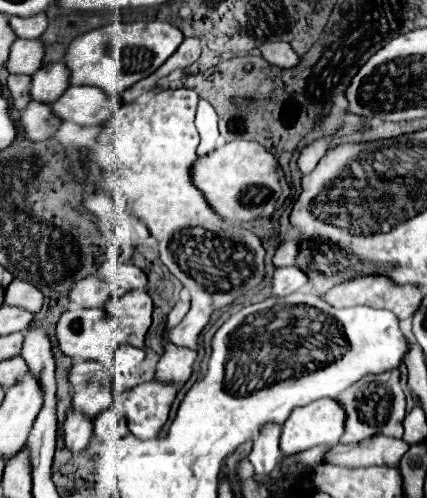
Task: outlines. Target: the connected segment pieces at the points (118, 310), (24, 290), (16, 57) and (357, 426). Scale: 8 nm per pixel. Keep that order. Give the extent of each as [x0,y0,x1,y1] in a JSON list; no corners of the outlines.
[[106,290,152,348],[4,278,42,314],[6,38,44,76],[338,370,406,444]]

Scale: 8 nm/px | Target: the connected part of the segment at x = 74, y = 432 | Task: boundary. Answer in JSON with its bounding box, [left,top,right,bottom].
[64,408,92,454]

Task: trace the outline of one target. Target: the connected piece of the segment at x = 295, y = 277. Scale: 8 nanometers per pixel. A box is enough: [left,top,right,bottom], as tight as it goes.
[272,266,308,296]

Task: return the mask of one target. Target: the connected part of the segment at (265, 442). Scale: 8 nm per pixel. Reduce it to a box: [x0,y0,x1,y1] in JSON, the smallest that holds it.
[248,424,282,482]

